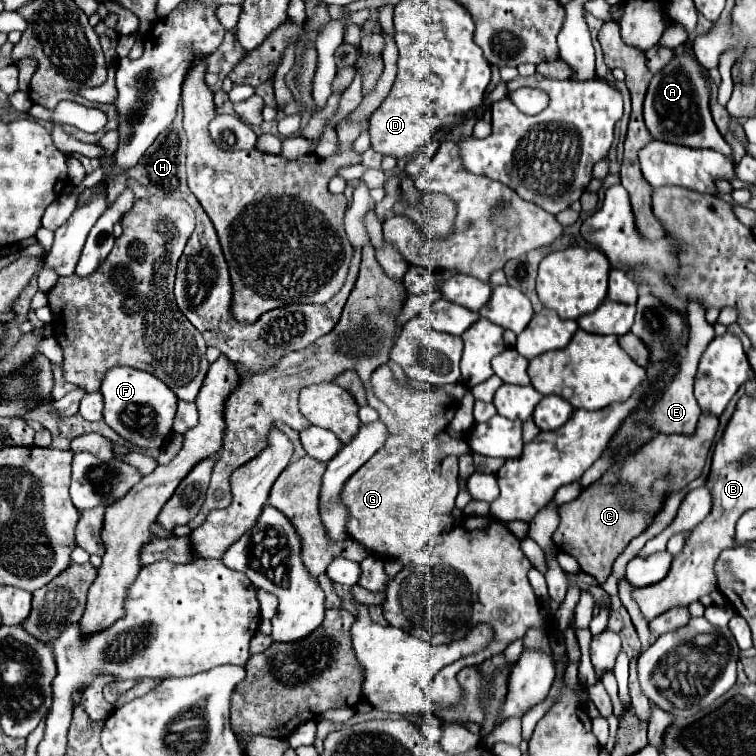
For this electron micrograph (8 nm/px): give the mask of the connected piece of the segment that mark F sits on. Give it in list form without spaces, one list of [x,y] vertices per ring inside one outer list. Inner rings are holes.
[[[119,365],[109,369],[101,379],[101,393],[105,397],[103,419],[111,429],[115,429],[125,441],[133,443],[135,447],[141,449],[163,447],[165,439],[171,433],[177,397],[161,379],[147,371]]]

